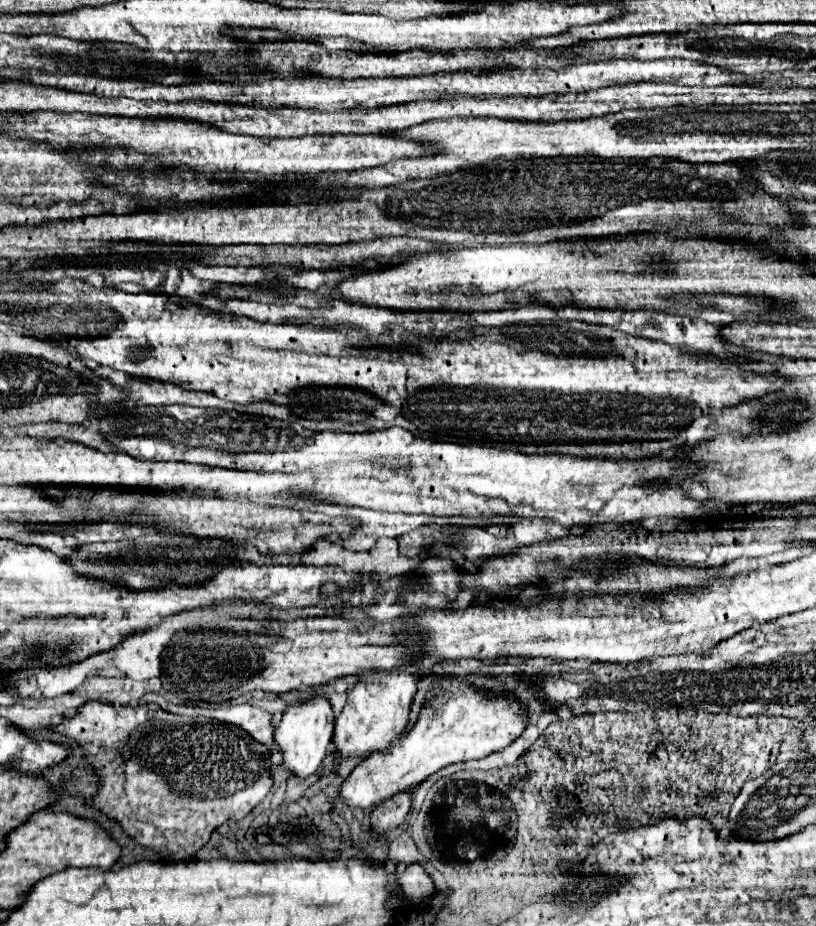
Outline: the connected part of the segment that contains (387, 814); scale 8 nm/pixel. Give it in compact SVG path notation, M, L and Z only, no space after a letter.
M396 794L396 798L388 798L372 812L372 826L380 832L388 832L402 824L406 814L412 808L412 794Z

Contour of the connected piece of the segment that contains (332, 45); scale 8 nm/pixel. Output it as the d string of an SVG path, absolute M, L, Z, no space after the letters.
M326 38L320 44L326 46L326 50L340 50L340 48L352 50L352 48L358 48L358 44L352 42L352 40L348 40L348 38Z

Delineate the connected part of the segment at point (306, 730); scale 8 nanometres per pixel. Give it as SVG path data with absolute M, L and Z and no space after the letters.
M314 696L314 698L308 698L306 702L290 704L284 710L282 720L274 732L276 742L278 742L280 750L284 752L282 766L286 766L294 776L300 776L300 778L312 776L326 756L326 748L332 740L334 720L336 718L334 718L332 706L324 696Z

